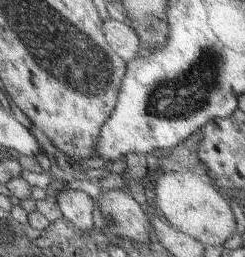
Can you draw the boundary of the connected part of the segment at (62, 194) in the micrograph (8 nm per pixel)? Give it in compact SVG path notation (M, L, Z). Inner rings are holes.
M73 189L61 190L57 195L57 203L63 217L71 221L75 227L81 231L93 228L91 211L94 204L85 192Z

